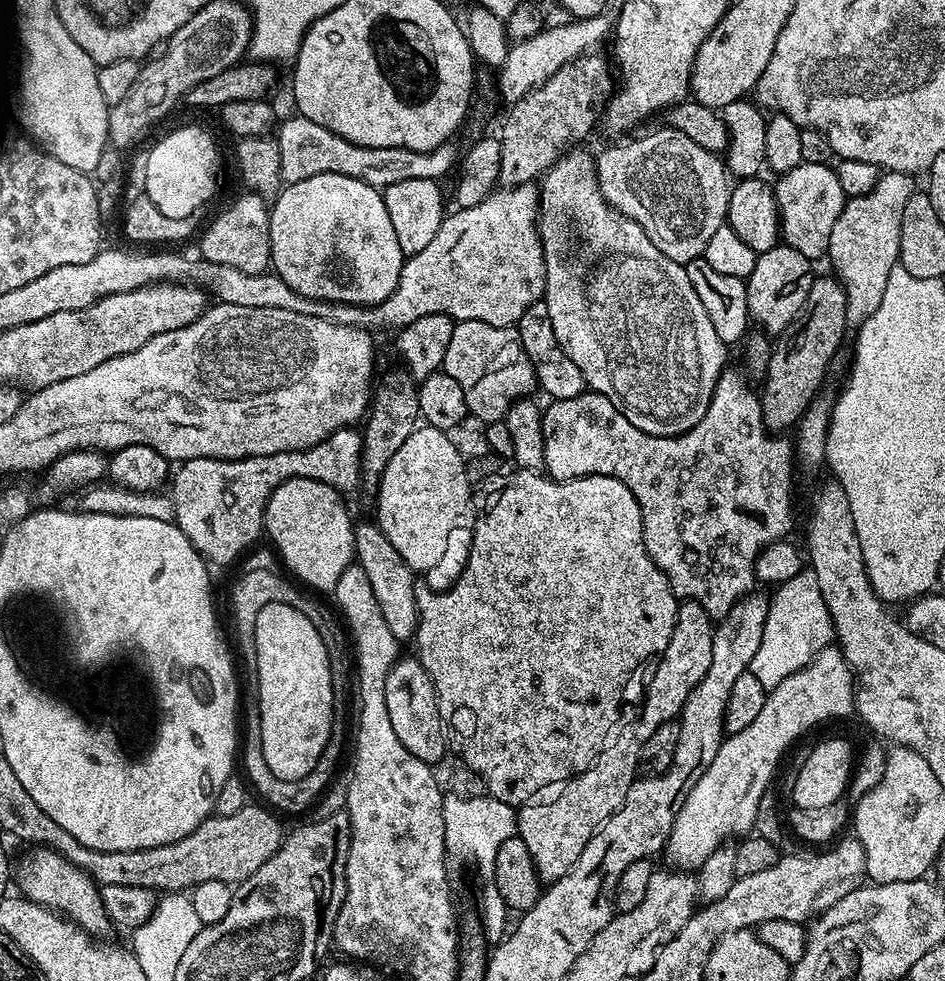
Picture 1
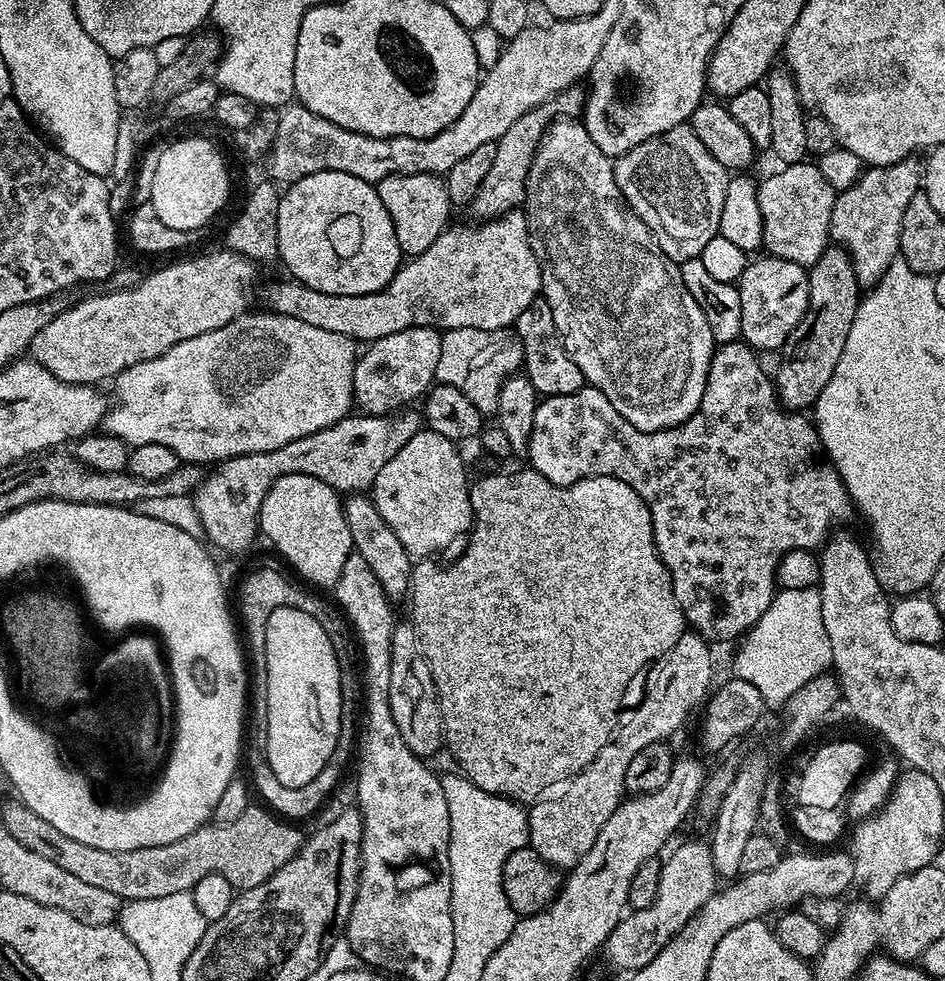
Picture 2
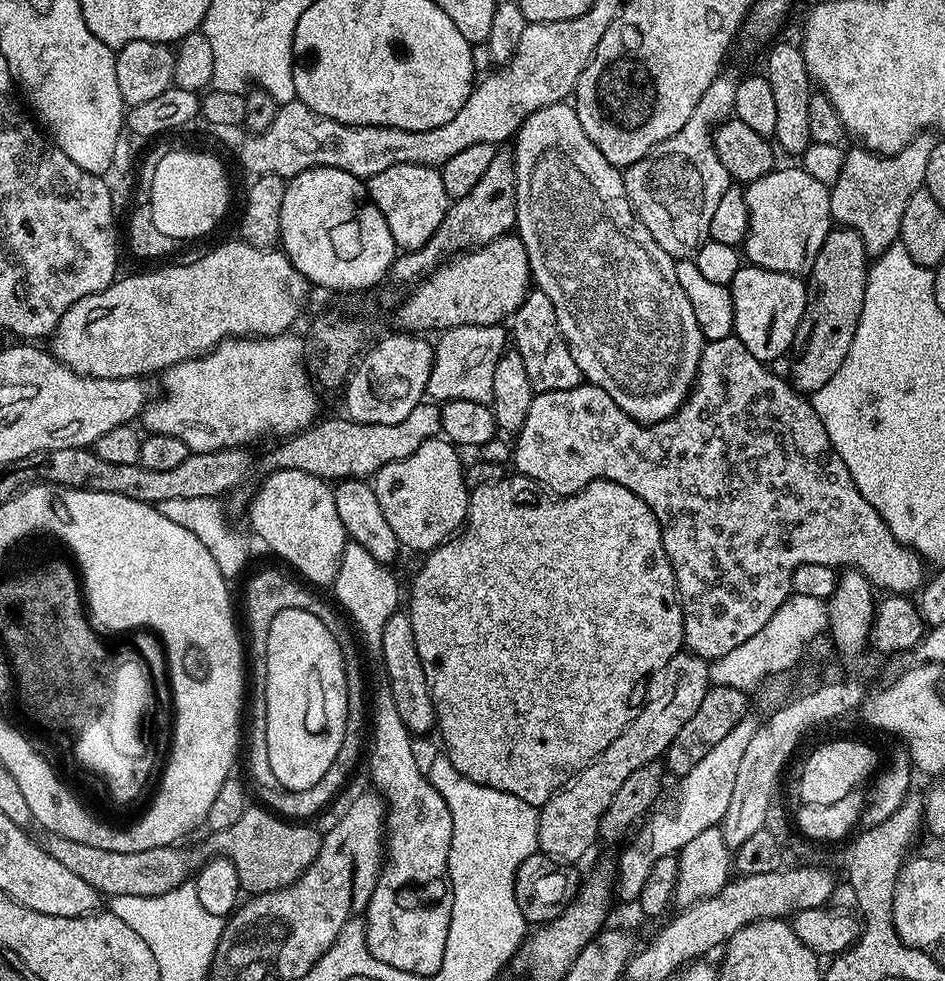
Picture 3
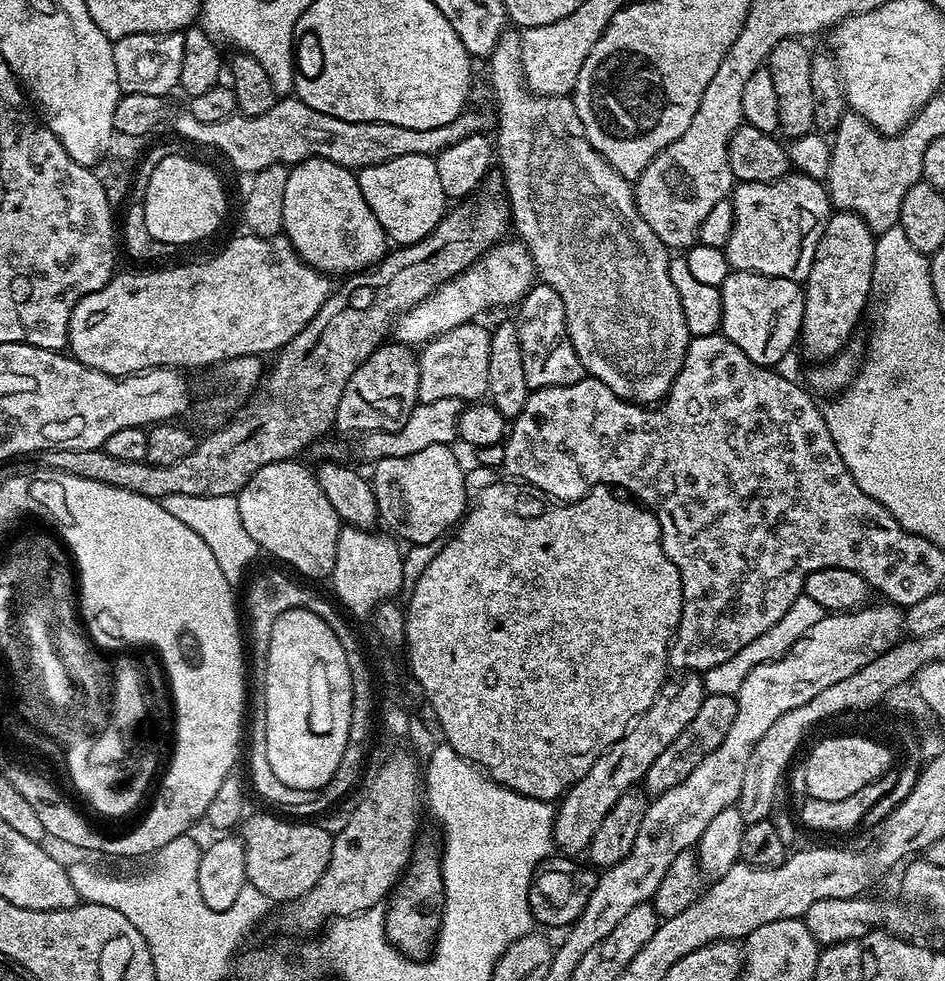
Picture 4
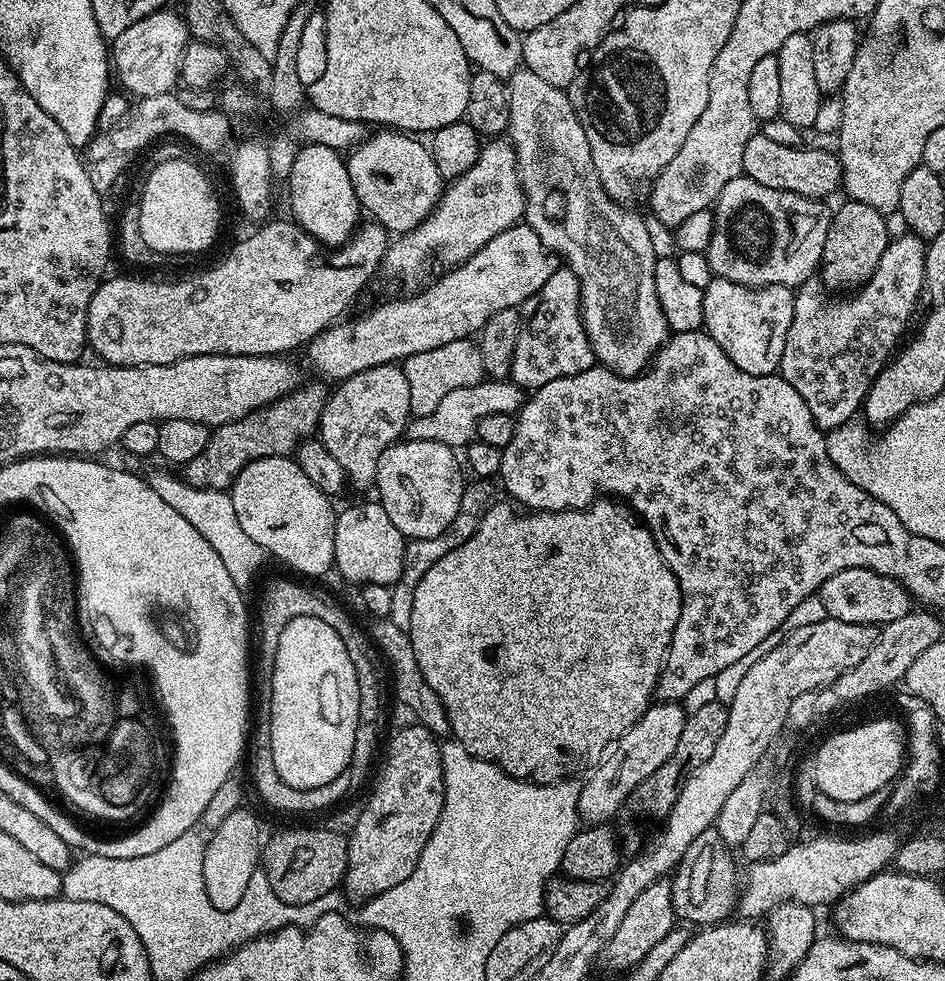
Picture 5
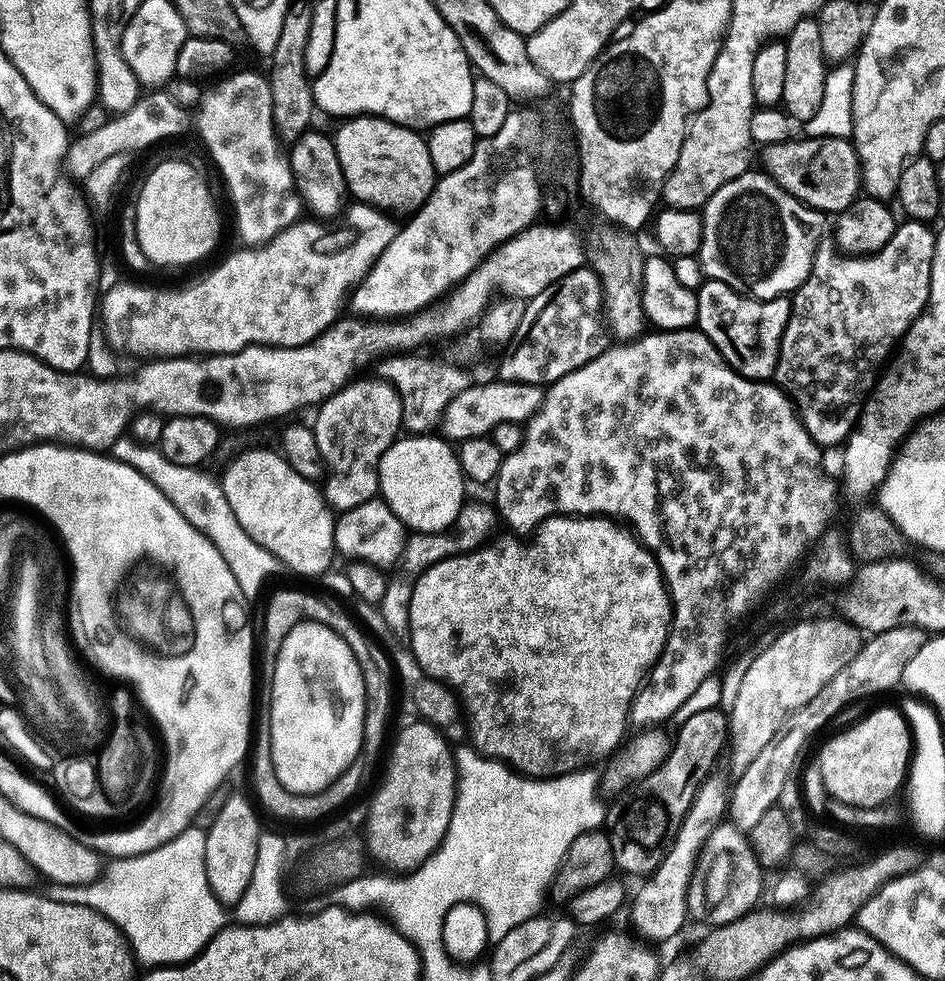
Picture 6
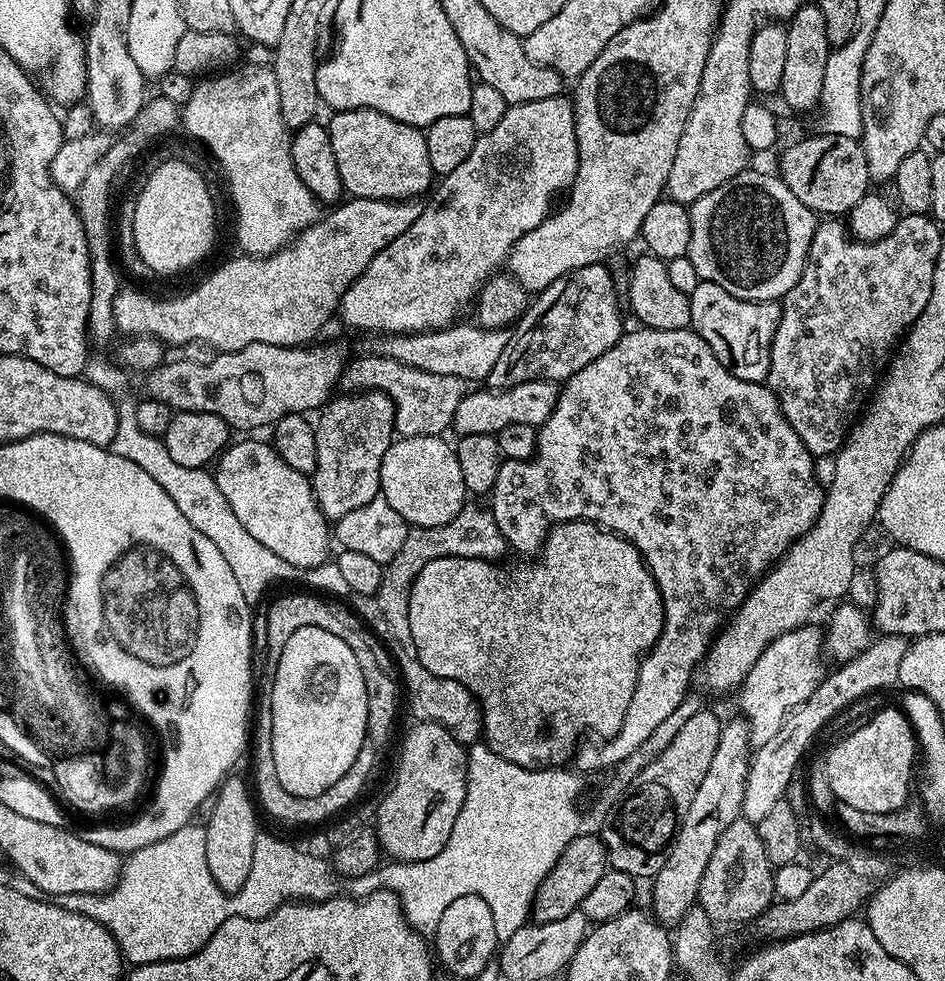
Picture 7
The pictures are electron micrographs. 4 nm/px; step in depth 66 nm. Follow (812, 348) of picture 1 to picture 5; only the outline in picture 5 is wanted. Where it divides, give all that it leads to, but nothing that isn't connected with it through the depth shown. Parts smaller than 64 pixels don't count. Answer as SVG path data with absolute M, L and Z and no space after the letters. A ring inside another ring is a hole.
M845 199L840 209L831 213L826 234L826 246L822 250L819 279L825 289L855 289L864 284L874 274L882 254L890 243L888 221L885 213L874 210L874 206L866 206L866 202Z

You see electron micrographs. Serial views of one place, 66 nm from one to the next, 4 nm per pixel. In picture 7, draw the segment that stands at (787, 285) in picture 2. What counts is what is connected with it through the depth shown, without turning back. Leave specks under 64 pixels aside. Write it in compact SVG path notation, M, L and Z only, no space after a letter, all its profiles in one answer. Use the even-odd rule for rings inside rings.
M709 280L703 281L689 295L691 327L714 350L714 358L743 380L755 384L767 381L770 350L778 330L781 305L771 300L739 300L722 286Z

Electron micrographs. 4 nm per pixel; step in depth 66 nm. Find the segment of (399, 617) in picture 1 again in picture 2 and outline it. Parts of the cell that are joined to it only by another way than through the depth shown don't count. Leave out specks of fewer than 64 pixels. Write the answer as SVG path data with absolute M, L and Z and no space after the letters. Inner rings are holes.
M348 494L342 500L346 526L350 530L350 538L355 555L366 558L370 562L370 570L378 574L378 582L382 582L384 593L389 600L399 602L400 599L409 595L412 587L412 570L414 567L413 557L398 542L398 534L390 530L390 522L378 514L378 506L368 494Z

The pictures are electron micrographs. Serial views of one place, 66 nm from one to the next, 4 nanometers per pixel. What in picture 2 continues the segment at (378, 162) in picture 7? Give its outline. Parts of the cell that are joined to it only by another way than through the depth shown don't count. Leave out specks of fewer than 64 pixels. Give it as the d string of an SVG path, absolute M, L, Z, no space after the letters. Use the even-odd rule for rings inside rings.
M398 174L380 181L375 189L382 198L382 206L386 206L386 214L390 214L390 222L394 222L394 234L405 257L411 258L422 254L422 250L430 250L444 229L449 227L448 215L454 212L454 207L440 176Z

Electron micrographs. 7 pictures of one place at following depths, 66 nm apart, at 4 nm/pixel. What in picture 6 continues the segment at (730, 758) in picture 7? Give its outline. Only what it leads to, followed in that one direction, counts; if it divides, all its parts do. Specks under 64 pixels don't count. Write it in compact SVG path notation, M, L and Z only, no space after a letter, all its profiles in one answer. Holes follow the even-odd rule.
M716 778L705 780L696 791L686 818L681 822L680 828L668 846L670 847L668 853L661 858L660 865L652 872L652 877L637 890L636 897L633 900L631 897L632 924L636 927L635 935L641 941L672 940L683 930L684 920L689 919L688 886L696 865L696 856L709 834L725 819L729 799L729 789L723 788Z

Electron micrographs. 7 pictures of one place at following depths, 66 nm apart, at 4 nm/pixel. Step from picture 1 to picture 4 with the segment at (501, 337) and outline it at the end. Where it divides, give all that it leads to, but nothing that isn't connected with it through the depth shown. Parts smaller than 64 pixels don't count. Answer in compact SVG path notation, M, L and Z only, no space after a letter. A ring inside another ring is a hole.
M480 322L463 324L428 341L419 349L419 403L438 402L438 398L458 398L461 402L480 402L488 395L492 333Z

